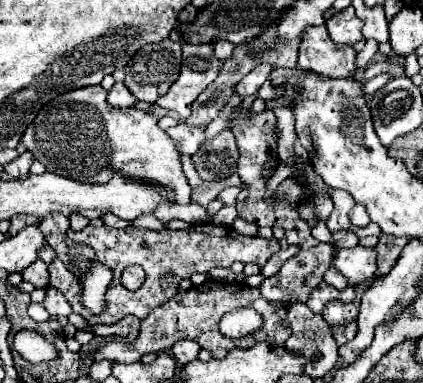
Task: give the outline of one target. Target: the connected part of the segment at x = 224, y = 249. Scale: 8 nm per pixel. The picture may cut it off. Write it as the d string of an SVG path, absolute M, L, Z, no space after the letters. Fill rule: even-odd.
M202 223L194 225L190 229L162 229L162 231L150 231L150 229L138 229L128 225L126 229L114 229L114 227L94 227L88 225L82 231L68 231L68 237L74 243L84 243L94 249L96 261L104 263L114 277L108 287L108 295L104 295L104 311L100 315L92 317L94 323L116 323L124 315L136 315L138 319L144 319L154 307L168 301L174 295L174 285L190 277L192 273L208 273L214 267L230 267L232 263L256 263L264 265L276 251L280 251L280 241L276 237L262 239L262 237L246 237L236 233L232 227L226 225L214 225L214 223ZM128 265L140 265L146 271L146 281L140 289L128 291L120 277L122 271Z

